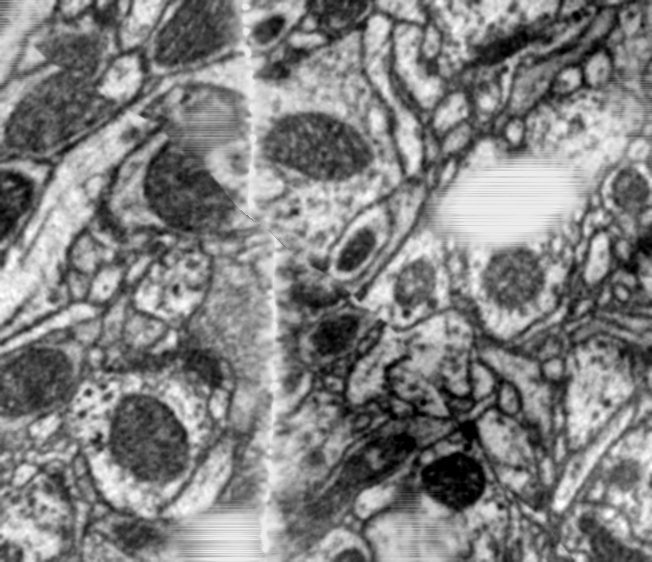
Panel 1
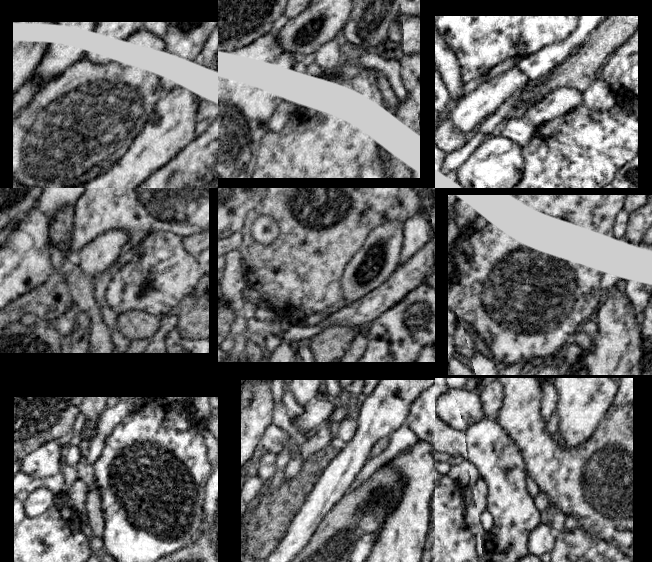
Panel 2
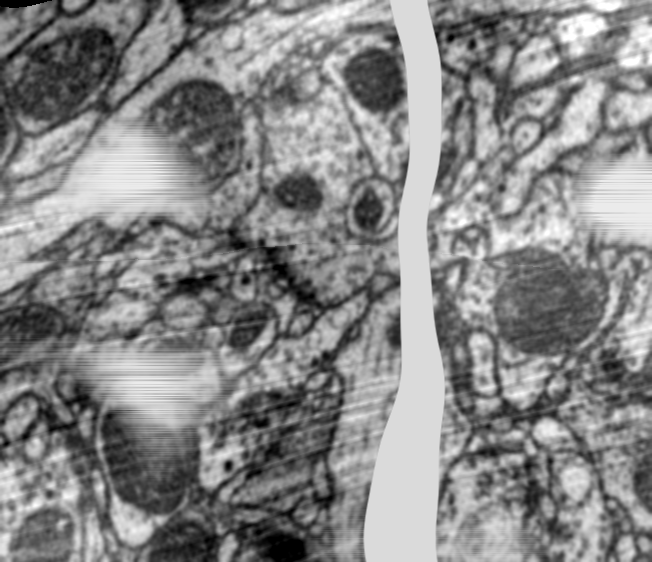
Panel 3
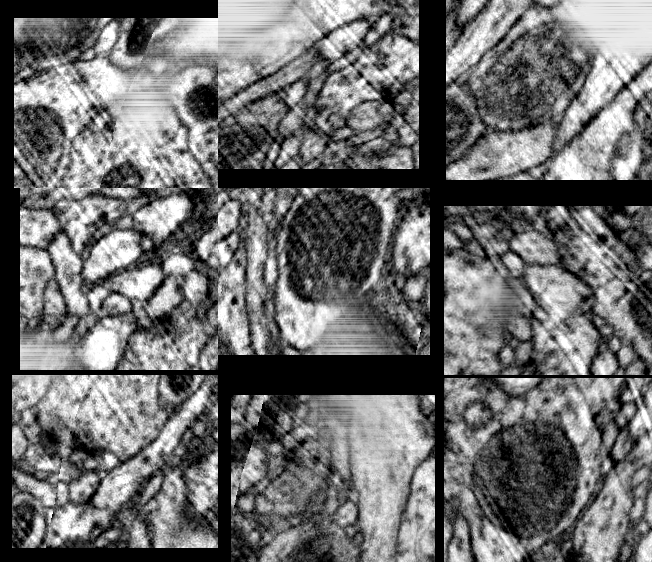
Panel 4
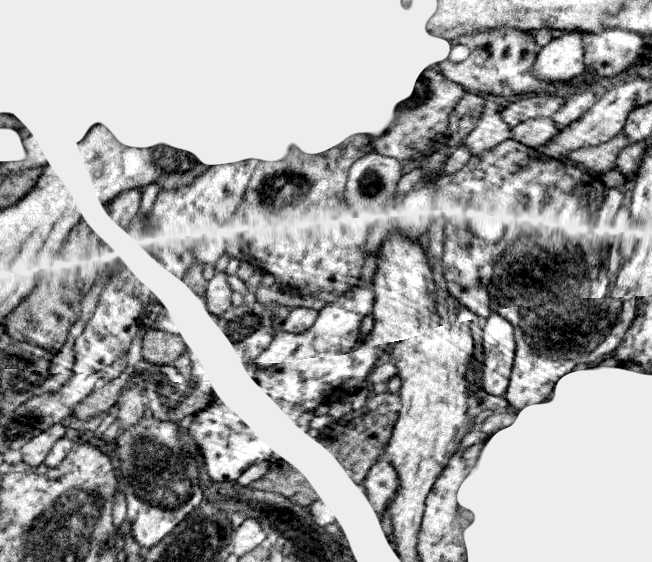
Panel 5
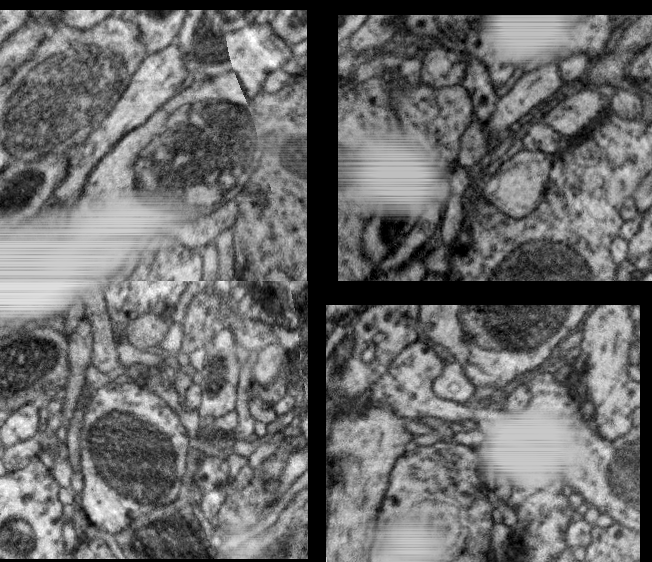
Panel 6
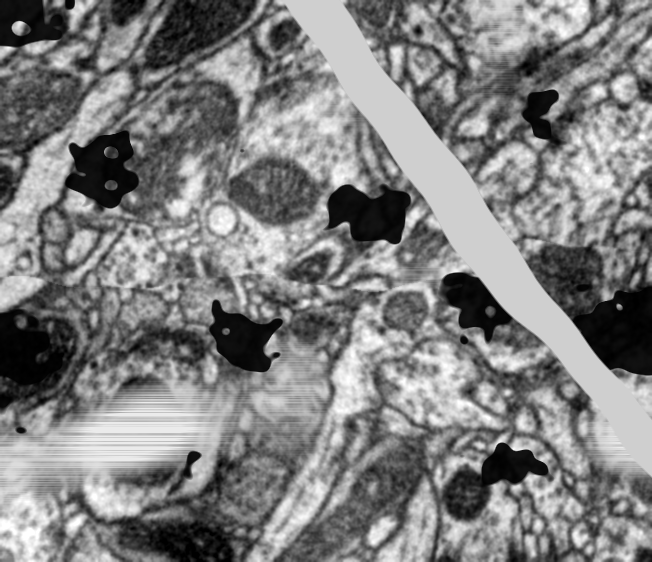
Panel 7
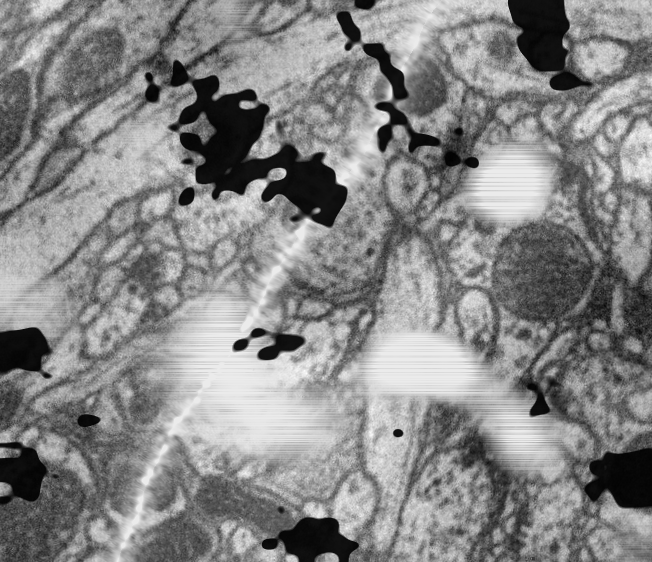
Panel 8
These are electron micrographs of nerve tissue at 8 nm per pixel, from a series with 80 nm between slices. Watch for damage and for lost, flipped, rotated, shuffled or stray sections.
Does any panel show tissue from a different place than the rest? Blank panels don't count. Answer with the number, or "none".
none

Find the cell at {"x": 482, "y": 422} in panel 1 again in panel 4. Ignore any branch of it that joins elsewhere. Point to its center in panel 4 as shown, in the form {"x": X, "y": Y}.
{"x": 566, "y": 345}

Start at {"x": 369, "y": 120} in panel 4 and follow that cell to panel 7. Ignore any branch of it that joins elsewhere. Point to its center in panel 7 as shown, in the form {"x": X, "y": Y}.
{"x": 145, "y": 307}

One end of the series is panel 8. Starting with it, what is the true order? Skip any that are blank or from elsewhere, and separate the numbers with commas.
8, 5, 3, 4, 6, 2, 7, 1

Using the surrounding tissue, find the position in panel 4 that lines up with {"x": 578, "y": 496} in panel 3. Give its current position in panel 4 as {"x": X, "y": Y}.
{"x": 567, "y": 316}

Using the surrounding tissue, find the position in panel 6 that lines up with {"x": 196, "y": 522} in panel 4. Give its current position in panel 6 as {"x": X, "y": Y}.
{"x": 373, "y": 377}

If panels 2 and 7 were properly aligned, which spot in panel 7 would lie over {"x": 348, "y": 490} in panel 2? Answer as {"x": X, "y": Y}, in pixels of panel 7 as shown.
{"x": 347, "y": 467}

